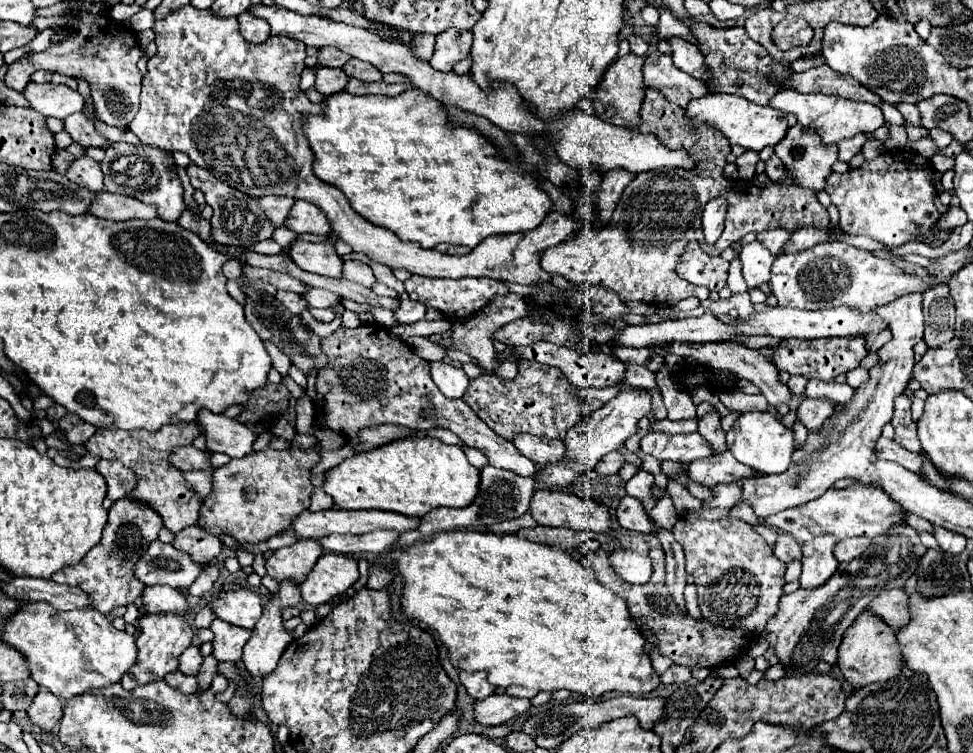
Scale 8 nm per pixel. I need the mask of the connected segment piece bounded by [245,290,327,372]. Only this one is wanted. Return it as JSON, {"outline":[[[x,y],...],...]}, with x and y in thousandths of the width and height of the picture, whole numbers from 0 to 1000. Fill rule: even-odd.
{"outline":[[[256,385],[254,398],[252,398],[252,420],[254,420],[254,428],[264,438],[264,444],[270,452],[276,452],[276,454],[285,457],[297,473],[297,478],[303,478],[303,486],[309,489],[311,494],[318,494],[320,489],[328,491],[328,489],[336,486],[336,473],[330,467],[330,457],[328,457],[330,449],[326,444],[313,441],[311,433],[307,430],[309,422],[297,417],[283,398],[281,390],[274,390],[272,385]]]}

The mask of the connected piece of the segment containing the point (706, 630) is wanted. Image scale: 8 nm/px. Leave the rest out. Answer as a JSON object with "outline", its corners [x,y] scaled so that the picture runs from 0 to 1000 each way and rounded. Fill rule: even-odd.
{"outline":[[[677,728],[671,730],[671,762],[669,762],[667,773],[646,776],[636,762],[632,762],[630,754],[628,754],[628,765],[614,765],[614,770],[644,799],[644,807],[649,813],[649,821],[653,823],[653,829],[659,837],[669,839],[673,845],[675,866],[690,874],[694,882],[702,882],[708,887],[739,884],[743,879],[753,879],[755,871],[766,866],[766,861],[768,861],[770,850],[766,850],[764,837],[733,831],[727,823],[716,826],[708,815],[702,815],[696,810],[696,805],[683,778],[683,736]]]}

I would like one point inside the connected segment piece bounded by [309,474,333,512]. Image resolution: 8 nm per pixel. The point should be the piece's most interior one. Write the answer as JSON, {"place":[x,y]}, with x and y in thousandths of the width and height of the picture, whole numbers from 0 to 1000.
{"place":[328,665]}

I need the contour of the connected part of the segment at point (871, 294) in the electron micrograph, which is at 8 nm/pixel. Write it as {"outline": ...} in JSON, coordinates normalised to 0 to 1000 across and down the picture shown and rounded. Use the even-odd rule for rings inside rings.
{"outline":[[[860,319],[840,324],[829,335],[801,337],[792,364],[792,388],[801,401],[799,406],[821,412],[850,412],[862,406],[899,409],[928,390],[953,385],[953,377],[945,367],[930,364],[914,345],[899,343],[891,332],[883,332]]]}

